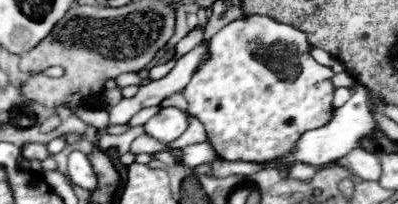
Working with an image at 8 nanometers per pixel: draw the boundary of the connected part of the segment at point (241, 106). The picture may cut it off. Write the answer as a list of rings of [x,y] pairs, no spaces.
[[[246,16],[230,22],[212,36],[210,58],[192,76],[184,96],[188,100],[188,112],[204,124],[208,142],[214,146],[218,158],[230,162],[272,162],[282,154],[292,152],[304,132],[330,122],[334,112],[332,76],[334,72],[330,68],[312,60],[304,32],[282,22],[274,22],[268,16]]]

